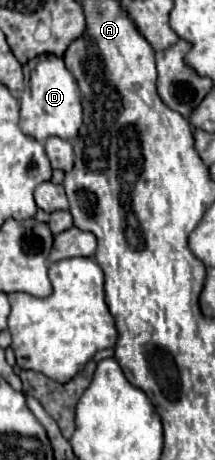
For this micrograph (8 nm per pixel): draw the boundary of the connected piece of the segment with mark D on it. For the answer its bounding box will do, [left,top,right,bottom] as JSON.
[20,54,82,142]

